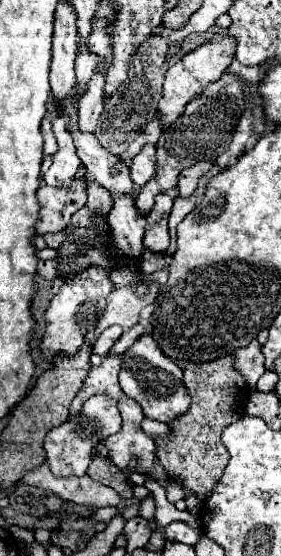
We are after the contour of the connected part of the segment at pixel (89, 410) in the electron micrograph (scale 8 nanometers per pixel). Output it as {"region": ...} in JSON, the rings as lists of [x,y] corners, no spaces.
{"region":[[[104,394],[92,396],[84,406],[82,412],[76,416],[70,416],[64,424],[58,428],[52,428],[44,440],[44,450],[48,454],[50,470],[56,476],[84,476],[88,470],[88,464],[92,462],[96,448],[112,434],[120,432],[122,418],[116,406],[116,400]]]}

